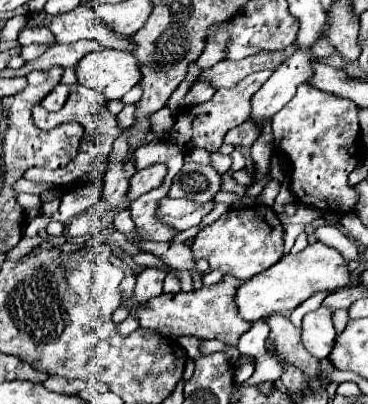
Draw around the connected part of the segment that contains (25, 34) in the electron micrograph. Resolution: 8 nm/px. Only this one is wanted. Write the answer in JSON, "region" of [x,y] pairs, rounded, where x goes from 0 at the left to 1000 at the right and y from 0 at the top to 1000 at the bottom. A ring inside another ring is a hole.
{"region":[[[128,62],[68,67],[52,82],[52,106],[101,106],[101,101],[149,101],[149,92],[144,92],[144,82],[133,77]]]}

